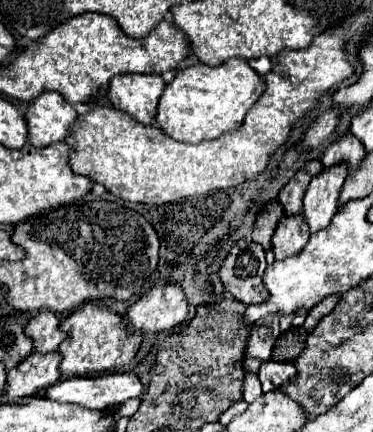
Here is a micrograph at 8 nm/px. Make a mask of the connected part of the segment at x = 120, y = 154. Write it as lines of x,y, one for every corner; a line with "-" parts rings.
348,19
344,23
338,23
336,27
328,29
320,37
314,39
314,43
308,49
300,51
282,51
274,57
276,67
264,75
266,81
266,91
262,97
256,101
256,105
248,111
244,123
240,129
232,133
224,133
224,137
218,137
214,141
200,141
196,145
190,143
180,143
168,137
160,127
154,125
142,125
134,121
132,117
120,113
118,109
108,109
108,107
92,107
88,115
80,115
74,129
72,129
72,139
74,139
74,153
72,153
72,171
78,175
86,175
96,183
102,183
110,193
124,201
136,201
136,203
148,203
148,205
162,205
168,201
180,201
186,197
204,197
216,190
236,187
244,181
254,179
268,163
270,155
274,153
276,147
286,143
290,125
298,119
304,117
318,97
330,89
332,85
338,85
346,77
352,75
352,67
346,59
344,53
344,39
350,23
354,21

